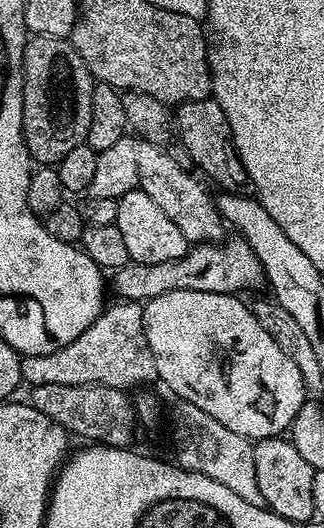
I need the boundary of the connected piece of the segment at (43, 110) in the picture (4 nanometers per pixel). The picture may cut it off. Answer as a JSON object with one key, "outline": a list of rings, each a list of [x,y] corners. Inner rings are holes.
{"outline":[[[30,36],[26,41],[26,49],[22,55],[22,133],[26,139],[26,149],[30,155],[31,161],[38,166],[57,166],[64,158],[64,154],[68,154],[68,150],[72,150],[78,144],[83,143],[86,139],[86,131],[89,123],[92,122],[92,96],[95,81],[90,75],[88,66],[84,62],[84,58],[80,58],[80,54],[75,50],[69,39],[61,36]]]}

